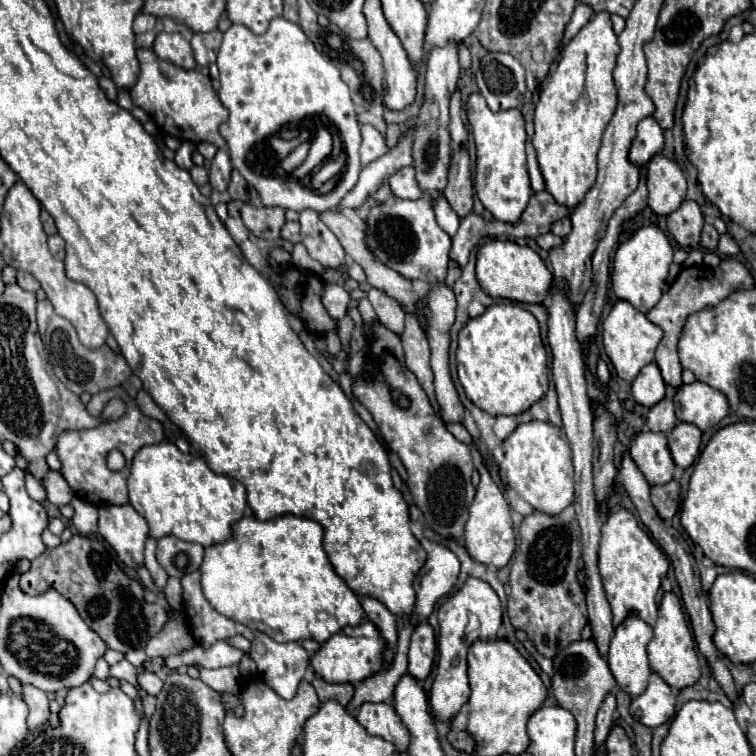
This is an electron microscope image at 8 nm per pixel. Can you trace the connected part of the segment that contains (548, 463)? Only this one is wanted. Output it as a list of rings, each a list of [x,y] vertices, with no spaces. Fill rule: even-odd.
[[[530,421],[516,427],[516,431],[504,439],[504,461],[500,463],[500,471],[504,471],[508,485],[524,499],[528,501],[536,511],[542,511],[546,515],[558,515],[564,511],[572,499],[574,499],[574,471],[572,471],[572,449],[566,439],[562,428],[554,427],[552,423],[542,421]]]

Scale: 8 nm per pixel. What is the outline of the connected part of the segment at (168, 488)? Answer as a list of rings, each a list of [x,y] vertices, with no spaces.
[[[174,443],[146,445],[134,455],[128,477],[130,505],[146,519],[150,537],[174,535],[204,547],[232,539],[232,525],[246,509],[246,489],[232,477],[210,471],[204,459],[182,453]]]

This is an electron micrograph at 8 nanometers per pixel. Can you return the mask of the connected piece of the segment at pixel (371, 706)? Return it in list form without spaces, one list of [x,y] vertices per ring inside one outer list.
[[[364,703],[356,715],[358,723],[370,733],[396,745],[398,751],[406,751],[410,745],[410,731],[390,703]]]

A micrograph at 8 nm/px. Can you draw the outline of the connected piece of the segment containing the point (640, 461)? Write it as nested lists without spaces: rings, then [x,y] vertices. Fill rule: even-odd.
[[[642,431],[630,445],[630,455],[650,485],[664,485],[674,475],[674,459],[668,457],[666,435]],[[670,467],[670,473],[668,473]]]

